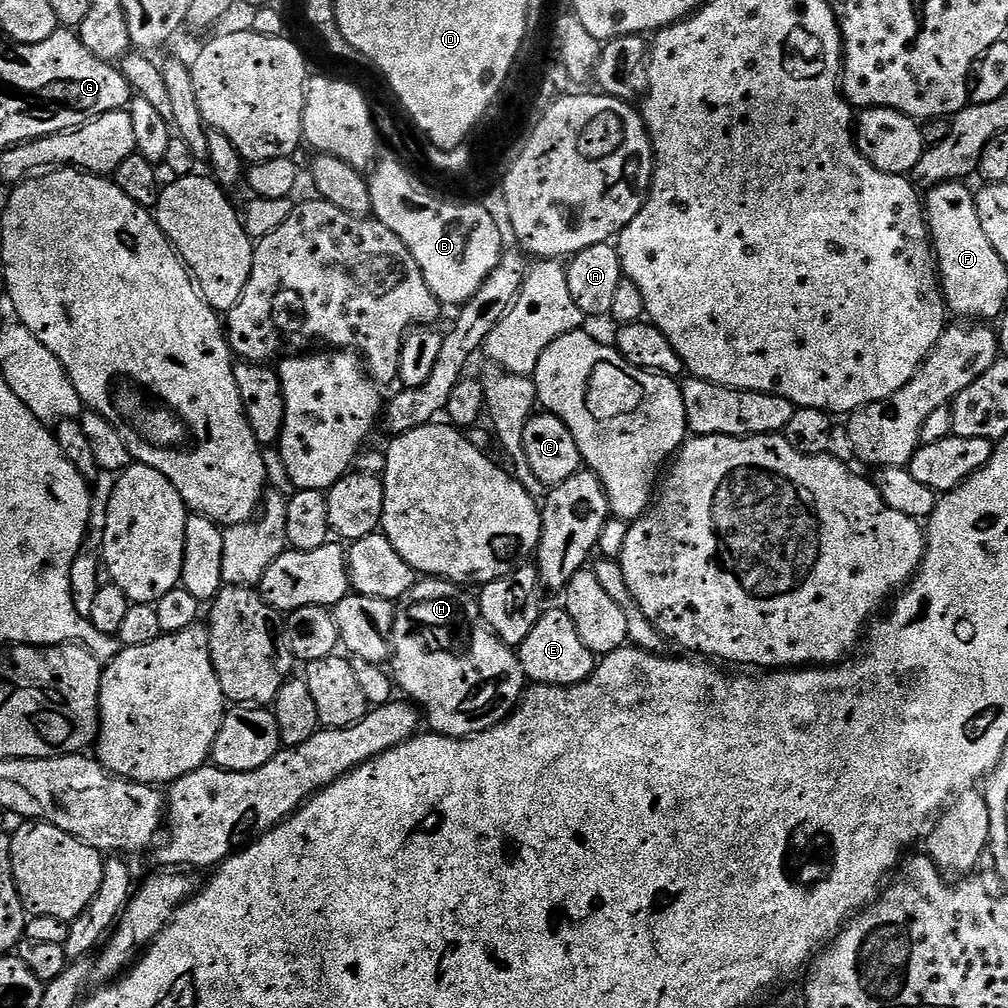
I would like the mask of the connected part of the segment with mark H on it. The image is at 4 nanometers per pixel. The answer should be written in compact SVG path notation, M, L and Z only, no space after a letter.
M420 578L417 579L416 585L411 590L410 599L401 607L396 614L396 621L392 627L392 646L393 653L390 657L390 672L394 677L394 684L397 689L400 688L405 692L405 697L411 698L422 709L423 715L426 717L428 724L433 733L442 736L454 736L463 738L466 736L476 736L480 732L490 730L495 724L501 724L507 716L511 716L516 711L522 697L525 695L526 677L522 666L520 665L519 655L508 645L504 644L496 631L486 622L486 618L482 618L482 610L480 609L480 601L475 595L472 596L467 592L467 587L461 586L459 583L443 578Z

